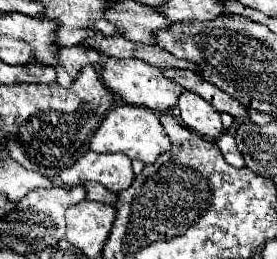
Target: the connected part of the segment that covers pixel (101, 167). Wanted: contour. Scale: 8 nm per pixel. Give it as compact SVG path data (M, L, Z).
M90 150L82 158L78 158L76 164L66 168L60 178L66 186L76 186L82 182L100 182L108 190L120 192L132 184L134 174L128 156L96 154Z

